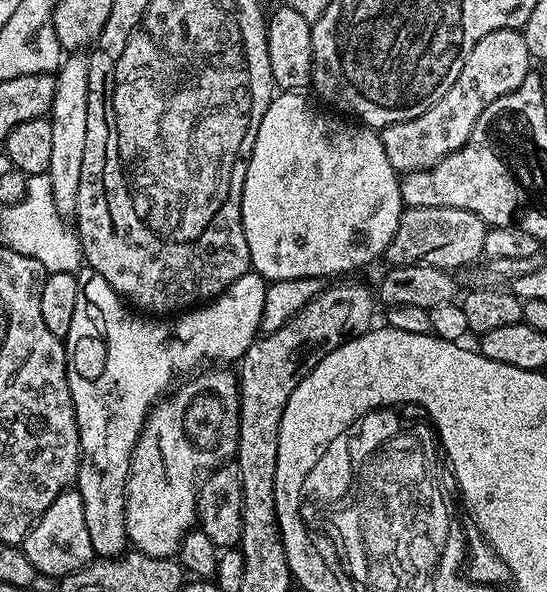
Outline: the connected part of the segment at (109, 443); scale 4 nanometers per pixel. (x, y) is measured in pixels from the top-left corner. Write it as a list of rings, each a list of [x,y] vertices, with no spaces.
[[[85,265],[82,268],[77,275],[79,297],[75,297],[75,317],[71,317],[71,329],[67,329],[63,340],[65,372],[77,428],[85,431],[85,447],[109,447],[109,479],[93,479],[93,487],[85,487],[83,516],[96,554],[115,556],[122,554],[127,543],[123,516],[117,511],[117,487],[129,480],[131,452],[137,444],[139,428],[145,424],[146,414],[170,390],[169,379],[175,378],[177,371],[193,373],[205,364],[229,365],[233,355],[235,359],[247,353],[250,342],[259,335],[267,280],[256,273],[239,277],[224,293],[208,300],[207,305],[197,305],[191,313],[178,314],[177,323],[165,323],[169,321],[154,321],[141,313],[129,315],[130,308],[123,305],[121,296],[103,281],[94,267]]]

